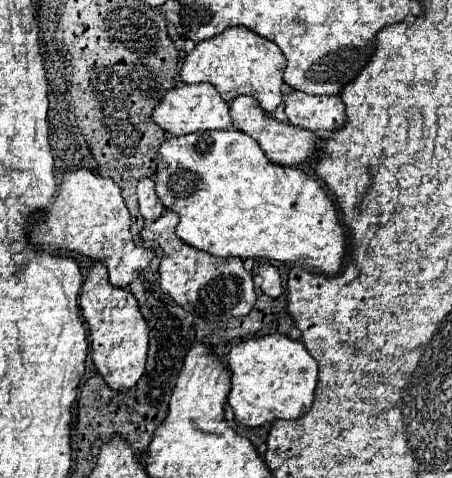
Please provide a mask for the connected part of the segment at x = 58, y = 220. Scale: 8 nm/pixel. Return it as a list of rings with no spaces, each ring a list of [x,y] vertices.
[[[76,168],[76,170],[70,170],[64,174],[56,198],[52,200],[50,208],[46,212],[42,212],[38,220],[34,220],[28,234],[34,244],[38,244],[46,250],[74,250],[84,256],[90,256],[92,260],[104,262],[108,268],[108,274],[110,274],[110,282],[120,288],[128,286],[132,282],[132,278],[140,272],[140,266],[148,266],[148,262],[154,256],[154,252],[150,248],[142,248],[132,242],[130,214],[124,204],[120,186],[112,178],[102,178],[102,174],[92,172],[88,168]]]

